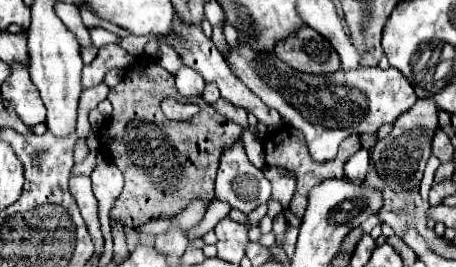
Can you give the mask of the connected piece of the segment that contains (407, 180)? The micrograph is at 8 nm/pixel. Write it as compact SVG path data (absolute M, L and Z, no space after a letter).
M417 99L417 103L405 111L395 123L387 137L379 139L371 149L377 175L385 185L391 185L395 193L413 191L419 187L425 163L431 155L431 137L437 129L437 107L431 99Z

